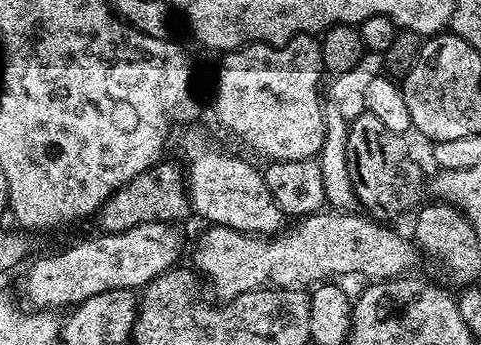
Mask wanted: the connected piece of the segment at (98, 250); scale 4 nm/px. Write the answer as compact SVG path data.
M157 221L144 223L138 227L130 227L130 231L104 233L100 238L92 237L89 241L80 241L62 253L54 254L53 257L38 258L24 277L24 297L29 301L27 304L36 311L60 311L63 305L75 307L90 299L90 295L102 295L102 291L115 289L136 291L149 285L155 277L168 272L179 262L176 260L184 249L184 237L176 229L179 228L175 224L163 225Z

